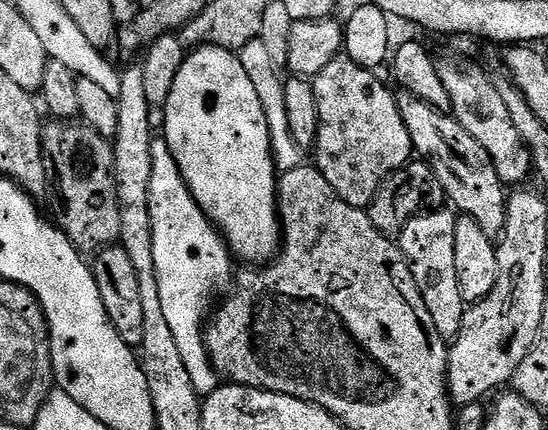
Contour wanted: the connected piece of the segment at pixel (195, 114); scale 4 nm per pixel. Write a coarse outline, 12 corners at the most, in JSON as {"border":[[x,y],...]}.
{"border":[[233,50],[185,56],[162,140],[228,248],[280,252],[262,99]]}

